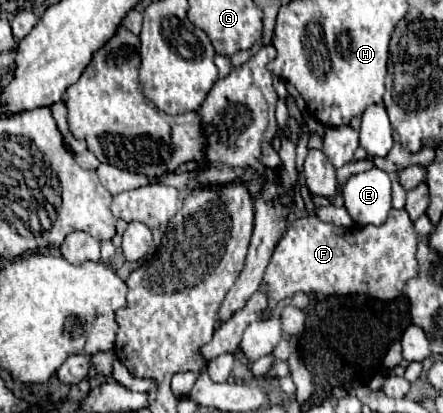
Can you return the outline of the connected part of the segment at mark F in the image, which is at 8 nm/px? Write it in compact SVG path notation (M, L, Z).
M392 209L386 223L380 227L336 227L320 221L314 215L294 221L278 241L272 259L266 267L264 281L268 283L270 301L278 303L298 291L326 295L366 293L388 301L402 293L408 279L418 273L416 263L418 235L404 209Z

